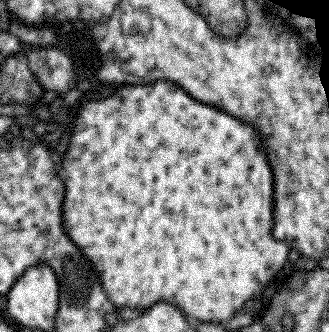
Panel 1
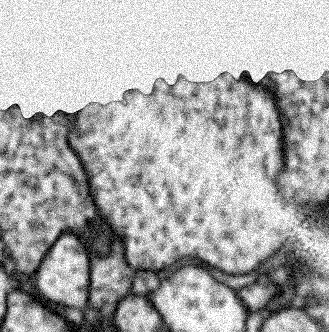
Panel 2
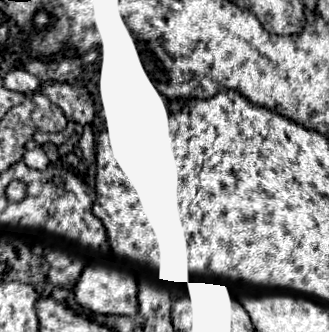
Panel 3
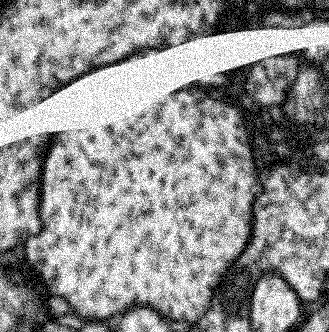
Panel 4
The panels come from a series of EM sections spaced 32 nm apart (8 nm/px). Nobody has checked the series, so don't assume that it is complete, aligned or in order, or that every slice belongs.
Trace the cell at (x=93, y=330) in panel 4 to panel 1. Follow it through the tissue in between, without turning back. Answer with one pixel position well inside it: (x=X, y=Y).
(x=212, y=331)

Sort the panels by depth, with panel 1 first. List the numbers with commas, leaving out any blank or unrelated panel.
1, 4, 3, 2

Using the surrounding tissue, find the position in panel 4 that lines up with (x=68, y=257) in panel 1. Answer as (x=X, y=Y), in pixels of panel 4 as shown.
(x=245, y=269)

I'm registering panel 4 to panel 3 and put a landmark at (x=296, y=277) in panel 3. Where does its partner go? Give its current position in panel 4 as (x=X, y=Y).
(x=109, y=275)

